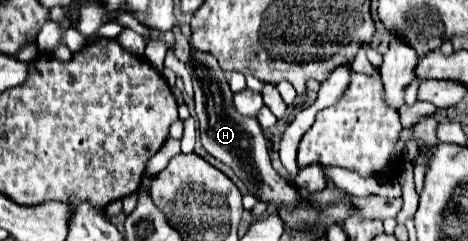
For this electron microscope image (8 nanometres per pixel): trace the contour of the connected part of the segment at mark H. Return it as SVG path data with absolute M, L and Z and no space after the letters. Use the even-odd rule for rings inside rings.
M193 52L191 60L185 64L195 88L195 112L201 130L201 142L209 154L217 160L229 164L233 172L247 184L251 194L257 194L261 200L269 202L269 210L283 210L285 206L293 206L297 202L297 192L273 170L267 142L257 118L241 116L233 106L233 92L225 78L225 72L219 68L217 60L209 52Z

